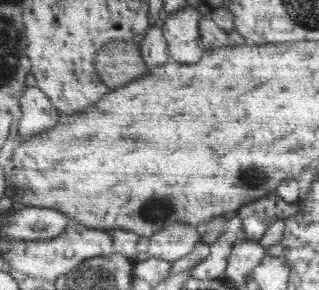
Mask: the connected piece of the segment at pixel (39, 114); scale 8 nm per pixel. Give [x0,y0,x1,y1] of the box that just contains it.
[20,80,60,138]

